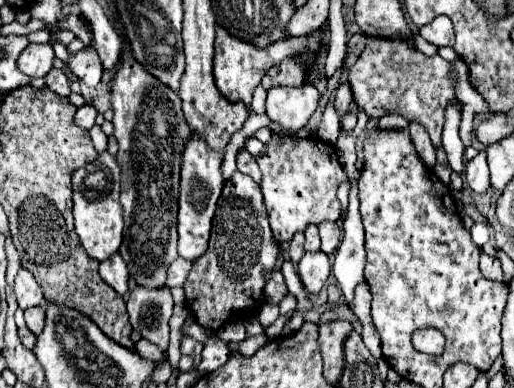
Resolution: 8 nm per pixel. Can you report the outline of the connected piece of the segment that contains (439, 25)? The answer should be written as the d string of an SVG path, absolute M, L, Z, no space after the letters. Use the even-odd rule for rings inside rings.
M438 16L434 22L420 28L420 36L434 46L452 46L454 28L446 16Z

